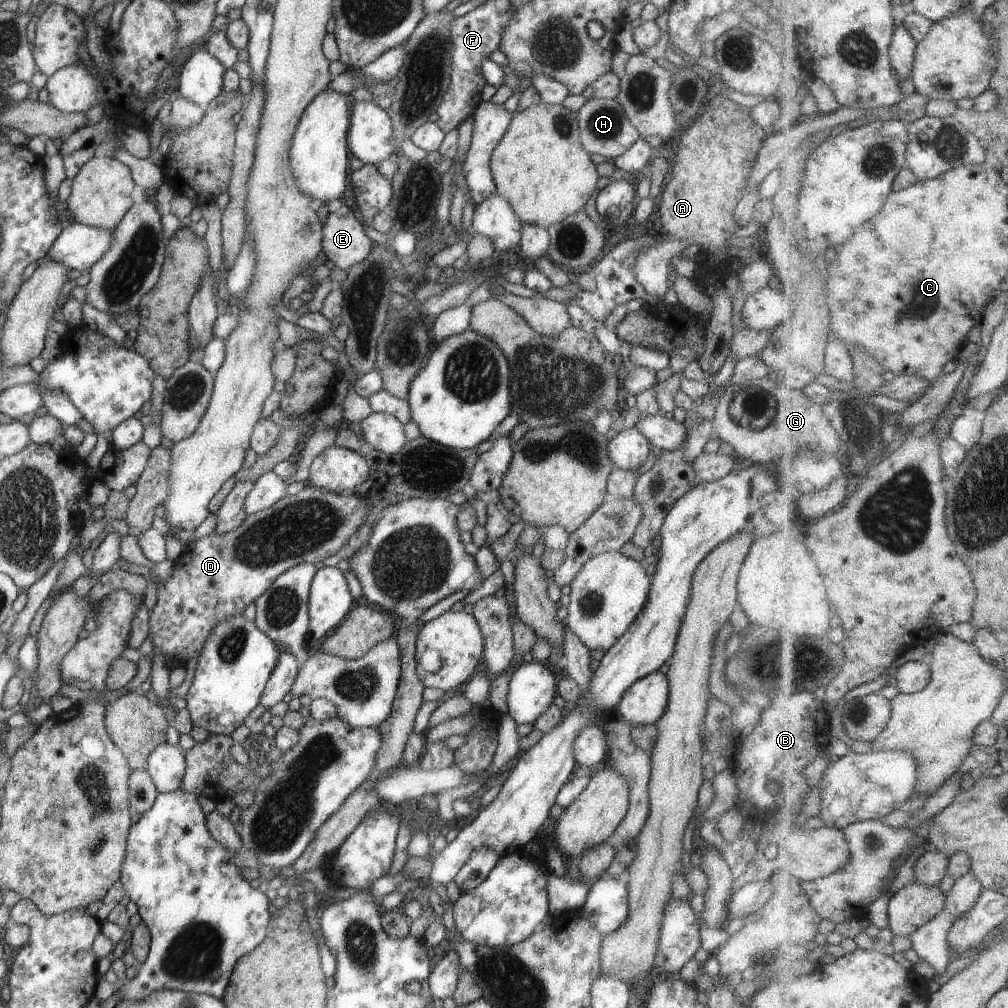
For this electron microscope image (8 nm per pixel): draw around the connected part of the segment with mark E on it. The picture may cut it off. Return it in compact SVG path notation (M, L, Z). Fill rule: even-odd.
M342 205L337 208L335 212L331 212L327 216L327 220L322 224L321 228L321 248L328 262L332 264L335 269L347 270L353 264L363 261L363 258L367 254L371 254L371 246L373 242L367 238L362 228L362 224L357 222L355 216L351 213L351 210Z

